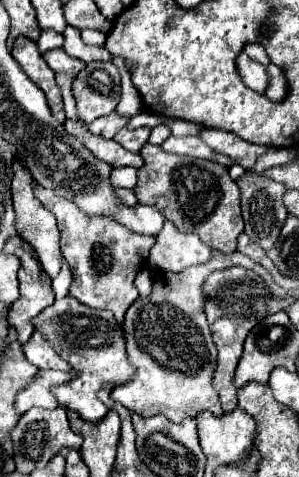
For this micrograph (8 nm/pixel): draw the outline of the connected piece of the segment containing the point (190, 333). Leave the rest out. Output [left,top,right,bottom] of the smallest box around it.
[110,250,262,422]

